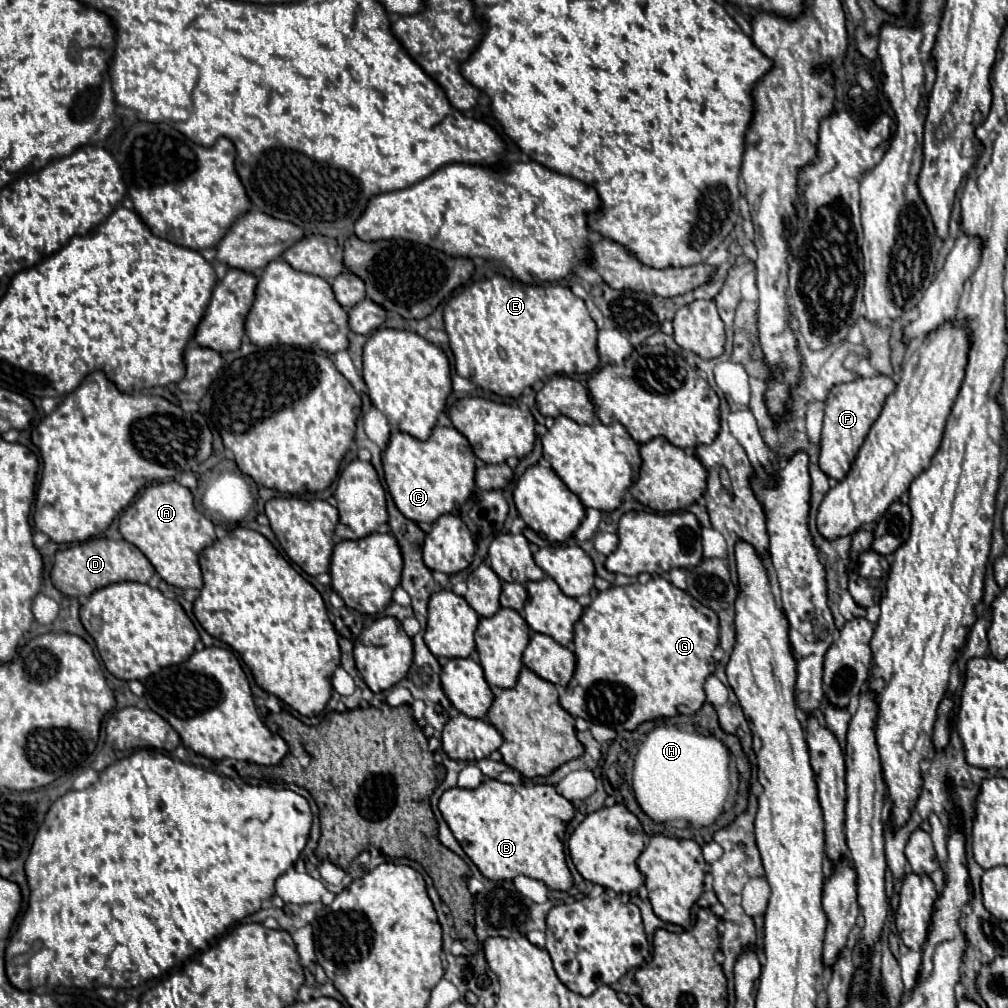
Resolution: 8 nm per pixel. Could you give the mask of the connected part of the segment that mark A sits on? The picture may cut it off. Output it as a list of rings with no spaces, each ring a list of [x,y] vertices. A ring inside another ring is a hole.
[[[176,481],[154,483],[120,515],[122,537],[136,545],[154,565],[156,573],[170,585],[180,589],[202,589],[202,571],[198,555],[204,547],[216,541],[214,523],[194,507],[190,489]]]

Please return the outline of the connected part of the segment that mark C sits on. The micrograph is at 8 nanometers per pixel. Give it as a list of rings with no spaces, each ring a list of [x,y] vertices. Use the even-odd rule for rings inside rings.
[[[434,427],[428,441],[418,441],[408,433],[394,431],[382,455],[384,480],[400,513],[416,523],[434,523],[446,513],[454,513],[474,491],[476,455],[468,439],[454,427]]]

